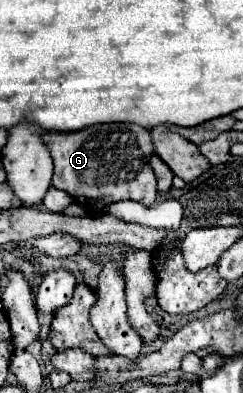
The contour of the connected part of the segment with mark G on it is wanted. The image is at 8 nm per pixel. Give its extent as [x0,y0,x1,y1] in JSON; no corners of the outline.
[42,123,158,211]

